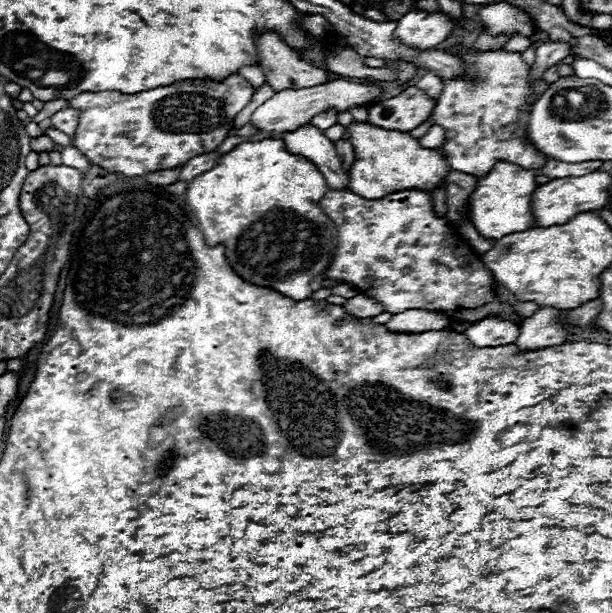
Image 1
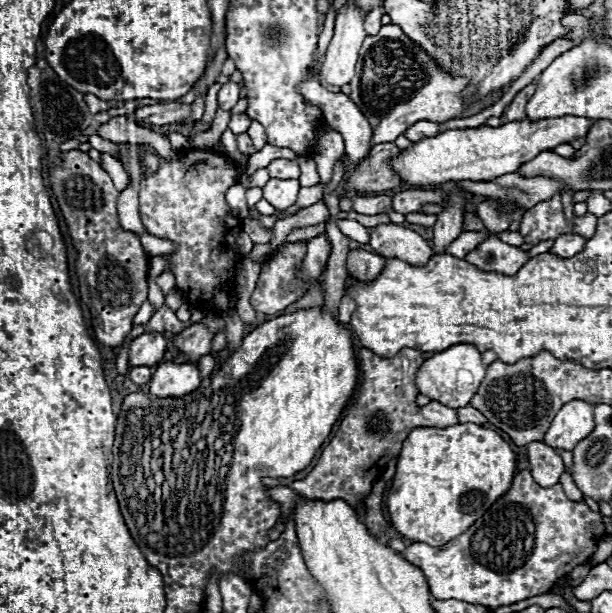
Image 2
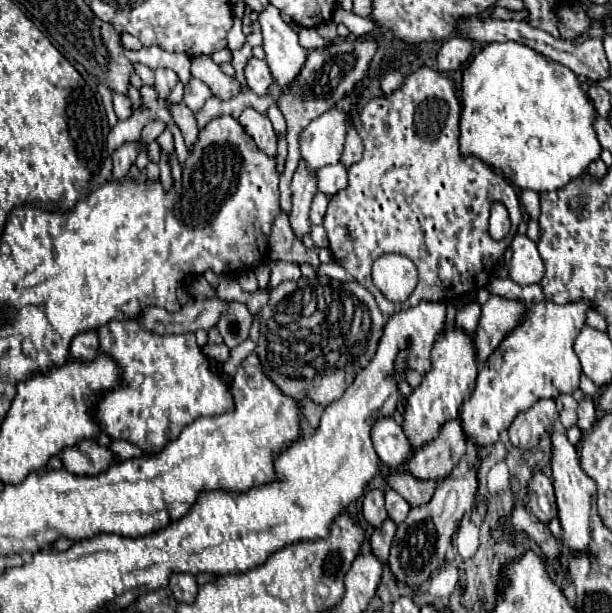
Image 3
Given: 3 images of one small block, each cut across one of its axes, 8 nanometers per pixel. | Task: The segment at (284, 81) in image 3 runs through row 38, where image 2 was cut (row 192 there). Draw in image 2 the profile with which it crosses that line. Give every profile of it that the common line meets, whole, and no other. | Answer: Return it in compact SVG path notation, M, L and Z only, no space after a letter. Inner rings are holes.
M270 178L268 184L262 190L264 190L264 198L276 210L286 210L288 206L292 206L296 202L296 196L298 196L298 190L300 190L300 182L296 178L288 178L288 180Z

